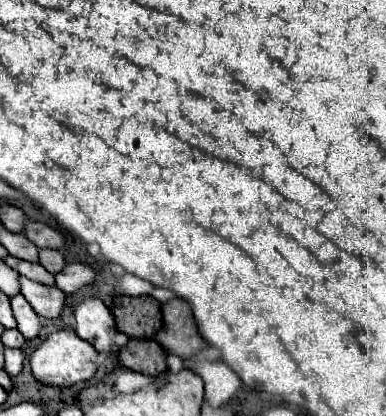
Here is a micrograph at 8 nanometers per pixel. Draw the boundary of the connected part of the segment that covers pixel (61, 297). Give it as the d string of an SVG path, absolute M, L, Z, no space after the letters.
M27 277L19 279L21 293L33 307L33 311L47 319L59 319L65 307L65 293L57 287L47 287L41 283L35 283Z

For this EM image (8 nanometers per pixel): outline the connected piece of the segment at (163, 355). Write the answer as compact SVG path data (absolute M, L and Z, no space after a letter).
M131 339L119 359L125 367L143 375L159 375L167 371L167 351L155 339Z

